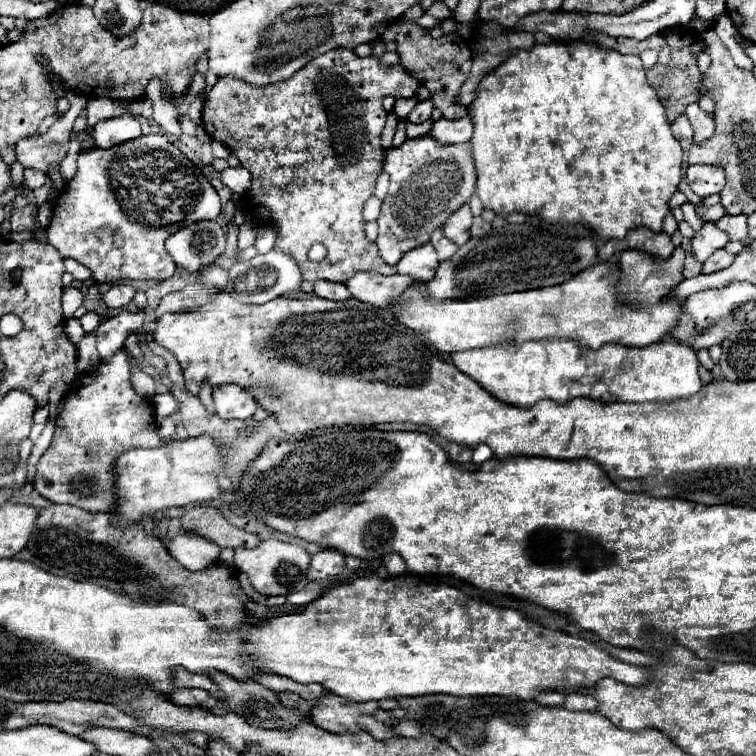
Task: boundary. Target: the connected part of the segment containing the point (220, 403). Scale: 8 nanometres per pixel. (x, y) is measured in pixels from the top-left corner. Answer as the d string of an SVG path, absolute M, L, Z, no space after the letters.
M235 384L215 388L213 398L215 398L215 412L222 419L247 420L258 408L255 398Z

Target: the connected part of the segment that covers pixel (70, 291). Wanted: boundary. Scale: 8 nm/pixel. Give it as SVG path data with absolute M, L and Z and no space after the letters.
M69 286L63 290L63 316L71 318L75 314L75 310L83 304L83 292Z

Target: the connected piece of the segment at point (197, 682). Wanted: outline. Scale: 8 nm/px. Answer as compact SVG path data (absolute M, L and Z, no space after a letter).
M175 670L173 680L175 680L177 688L205 688L213 698L217 698L217 700L221 698L219 690L215 688L215 684L211 682L211 678L207 674L193 674L187 670Z

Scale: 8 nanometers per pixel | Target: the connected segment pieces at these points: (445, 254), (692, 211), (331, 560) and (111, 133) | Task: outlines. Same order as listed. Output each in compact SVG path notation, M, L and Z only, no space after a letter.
M435 230L435 234L431 234L431 244L433 244L433 248L437 250L441 262L447 260L447 258L451 258L451 256L457 252L457 248L459 248L459 246L453 244L449 238L445 238L441 230Z
M685 202L685 204L683 204L683 214L685 214L685 220L693 226L693 230L695 230L695 232L699 232L699 230L705 226L705 220L699 216L699 212L697 212L697 206L695 206L695 204Z
M321 550L311 558L311 566L307 570L309 580L331 580L345 570L345 556L337 550Z
M117 116L109 120L101 120L93 128L93 138L99 148L111 148L119 142L127 142L141 136L141 126L135 116Z

